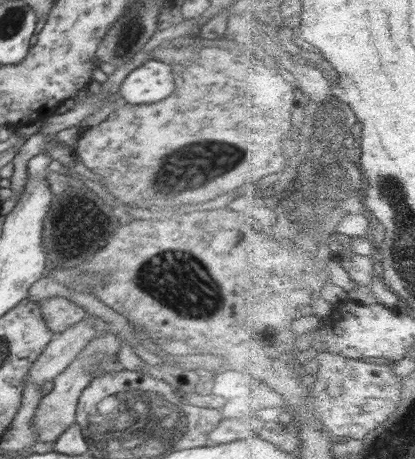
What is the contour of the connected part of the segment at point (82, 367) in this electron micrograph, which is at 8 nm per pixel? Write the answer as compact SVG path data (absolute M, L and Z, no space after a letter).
M103 332L99 337L94 338L81 352L80 355L71 362L66 370L62 374L54 377L53 389L48 395L43 396L40 404L37 406L37 412L31 420L31 429L38 435L38 441L54 442L60 435L67 431L71 425L76 424L76 411L78 406L79 396L85 389L85 386L96 377L96 373L92 365L95 362L95 356L99 352L105 352L105 354L117 355L120 350L120 346L123 342L120 341L111 332Z

